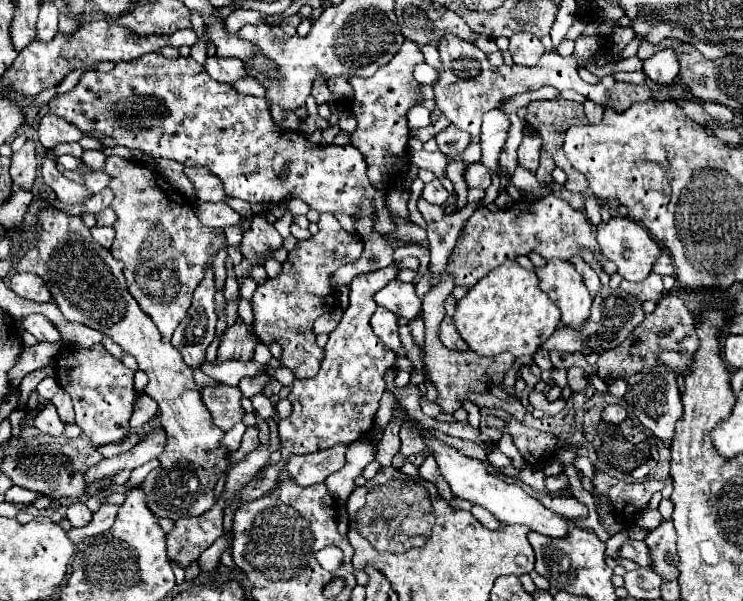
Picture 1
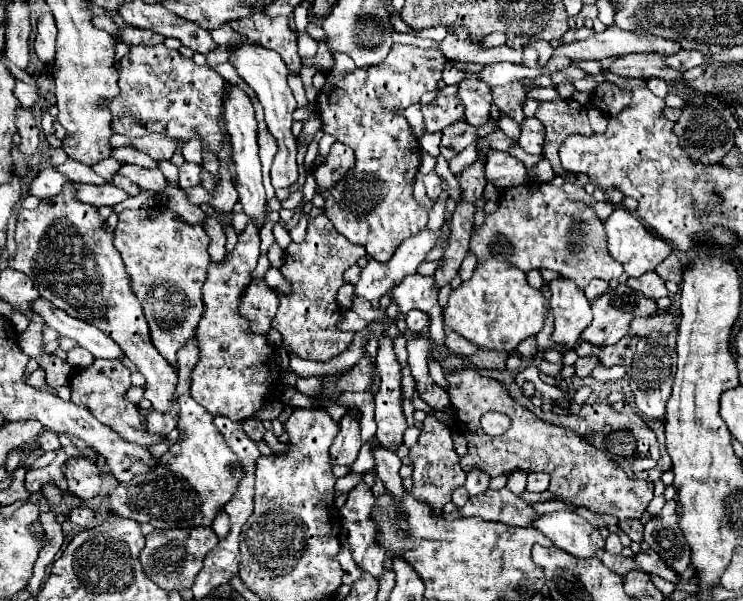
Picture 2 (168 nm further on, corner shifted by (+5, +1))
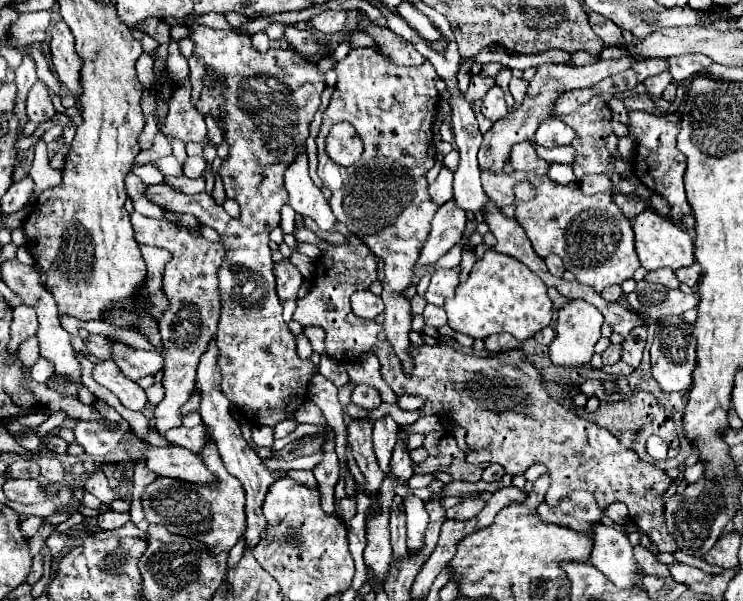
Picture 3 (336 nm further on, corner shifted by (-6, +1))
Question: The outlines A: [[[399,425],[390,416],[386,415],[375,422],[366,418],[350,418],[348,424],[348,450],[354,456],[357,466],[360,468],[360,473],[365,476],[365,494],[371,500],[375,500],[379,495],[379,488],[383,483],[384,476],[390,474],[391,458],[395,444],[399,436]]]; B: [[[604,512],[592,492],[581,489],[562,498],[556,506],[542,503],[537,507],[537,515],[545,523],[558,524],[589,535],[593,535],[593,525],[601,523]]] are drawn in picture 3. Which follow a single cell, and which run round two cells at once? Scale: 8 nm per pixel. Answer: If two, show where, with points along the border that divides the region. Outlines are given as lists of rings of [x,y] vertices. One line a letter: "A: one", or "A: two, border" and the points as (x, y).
A: two, border (373, 422), (372, 449), (379, 467), (386, 473)
B: one

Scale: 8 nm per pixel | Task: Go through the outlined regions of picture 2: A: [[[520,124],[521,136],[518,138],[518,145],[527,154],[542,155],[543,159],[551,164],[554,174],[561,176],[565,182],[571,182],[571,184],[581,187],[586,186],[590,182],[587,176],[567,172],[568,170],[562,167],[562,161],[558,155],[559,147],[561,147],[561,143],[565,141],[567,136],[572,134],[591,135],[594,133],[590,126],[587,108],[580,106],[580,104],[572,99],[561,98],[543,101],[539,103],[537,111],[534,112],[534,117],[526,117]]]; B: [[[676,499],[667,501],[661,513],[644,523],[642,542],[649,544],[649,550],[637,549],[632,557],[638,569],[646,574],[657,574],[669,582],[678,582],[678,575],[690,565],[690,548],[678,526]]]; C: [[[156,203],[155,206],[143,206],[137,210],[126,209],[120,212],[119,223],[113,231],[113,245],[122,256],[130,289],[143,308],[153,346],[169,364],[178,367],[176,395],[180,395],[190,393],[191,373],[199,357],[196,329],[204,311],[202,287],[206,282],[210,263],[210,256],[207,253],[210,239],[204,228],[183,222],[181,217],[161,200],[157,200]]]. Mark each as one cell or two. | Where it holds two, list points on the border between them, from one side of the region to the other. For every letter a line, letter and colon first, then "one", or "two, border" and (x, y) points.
A: two, border (534, 117), (540, 121), (544, 129), (542, 154)
B: two, border (650, 549), (664, 561), (677, 575)
C: two, border (195, 333), (175, 353), (178, 366)

